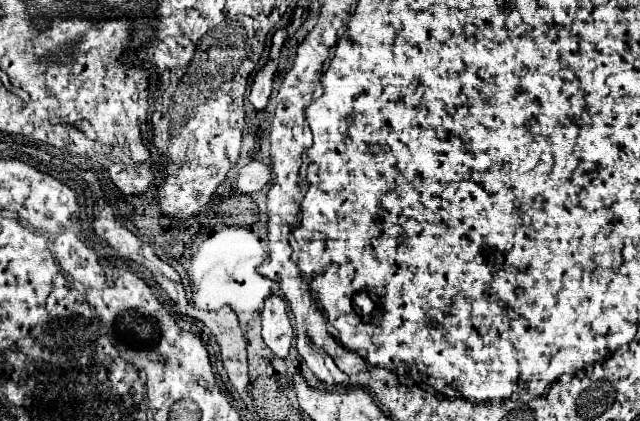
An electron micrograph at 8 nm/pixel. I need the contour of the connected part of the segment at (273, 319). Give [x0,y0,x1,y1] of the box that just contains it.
[262,296,294,358]

